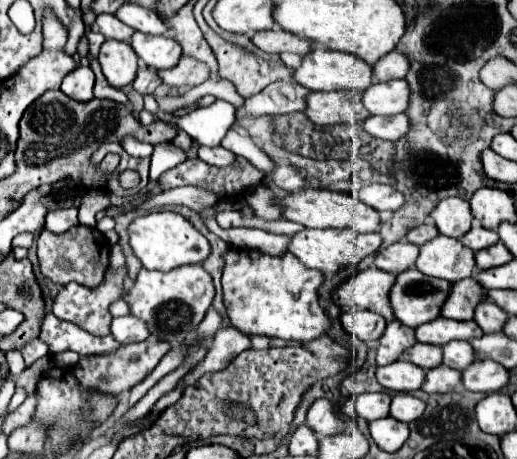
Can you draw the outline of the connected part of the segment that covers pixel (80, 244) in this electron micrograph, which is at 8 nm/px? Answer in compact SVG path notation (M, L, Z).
M74 226L64 234L52 234L48 230L42 230L36 244L38 244L40 272L54 284L64 286L68 282L78 282L82 286L94 288L102 282L106 270L106 260L102 250L106 248L106 238L100 230L88 226Z

